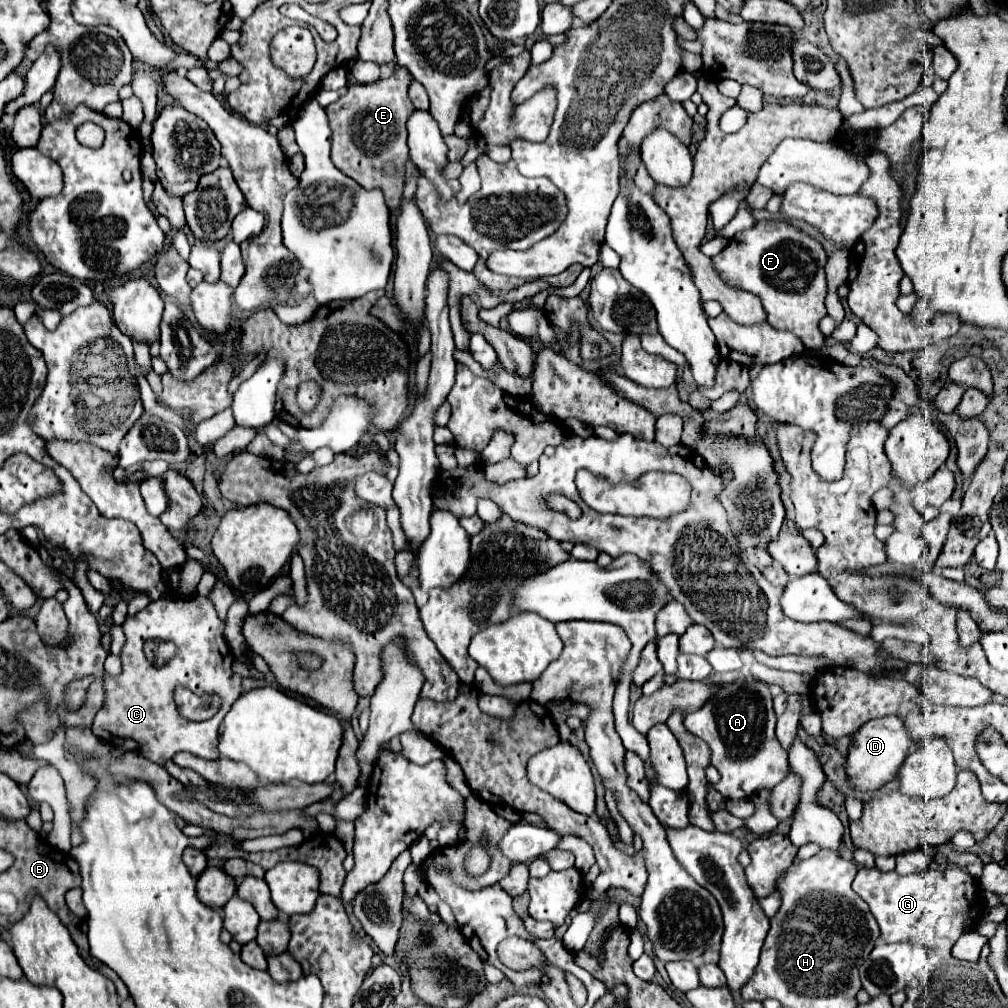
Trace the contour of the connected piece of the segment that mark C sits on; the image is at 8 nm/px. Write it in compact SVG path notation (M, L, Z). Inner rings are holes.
M163 597L159 601L149 603L143 611L135 613L133 617L129 617L123 623L123 631L127 637L127 643L123 647L121 653L121 661L123 661L123 673L119 677L109 677L105 675L105 695L107 695L107 703L105 707L97 713L91 731L97 737L103 737L103 741L113 741L117 743L117 739L129 739L133 743L129 743L135 751L141 751L143 757L147 757L153 763L163 765L167 759L171 759L175 753L179 751L189 751L197 757L203 759L219 759L219 751L217 751L217 729L223 721L223 717L227 715L227 711L231 709L231 705L235 703L235 699L241 695L241 677L235 675L231 671L231 651L229 645L223 637L223 629L225 623L217 617L217 611L213 607L213 603L207 597ZM147 639L161 639L161 641L171 641L175 643L175 655L161 667L155 667L153 663L147 661L145 653L143 653L143 645ZM177 685L185 685L189 687L193 693L217 693L221 699L219 711L205 721L187 721L185 717L179 715L175 703L173 703L173 689Z

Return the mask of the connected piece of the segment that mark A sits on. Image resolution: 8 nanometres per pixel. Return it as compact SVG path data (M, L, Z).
M735 681L731 685L723 685L713 699L709 699L705 703L705 707L687 713L685 717L685 727L705 739L711 747L711 765L719 771L721 779L719 783L711 785L713 789L717 789L725 799L745 799L755 795L755 791L761 789L773 789L777 783L781 783L787 777L787 753L781 747L781 743L777 741L775 735L775 711L773 711L773 699L771 693L767 689L767 683L757 683L753 687L753 683L749 681Z

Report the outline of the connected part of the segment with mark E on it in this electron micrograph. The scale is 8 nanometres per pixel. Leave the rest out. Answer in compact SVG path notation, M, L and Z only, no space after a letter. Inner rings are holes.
M401 65L395 67L393 75L387 79L379 79L367 85L349 85L347 93L341 95L335 103L327 105L327 119L333 131L331 137L331 161L343 171L347 177L355 179L365 189L379 187L385 193L385 201L391 211L401 205L401 193L405 187L405 165L409 159L407 147L407 119L415 111L415 105L409 99L411 75ZM361 117L361 147L355 145L353 139L353 121ZM387 163L395 163L399 173L387 175L383 169Z

